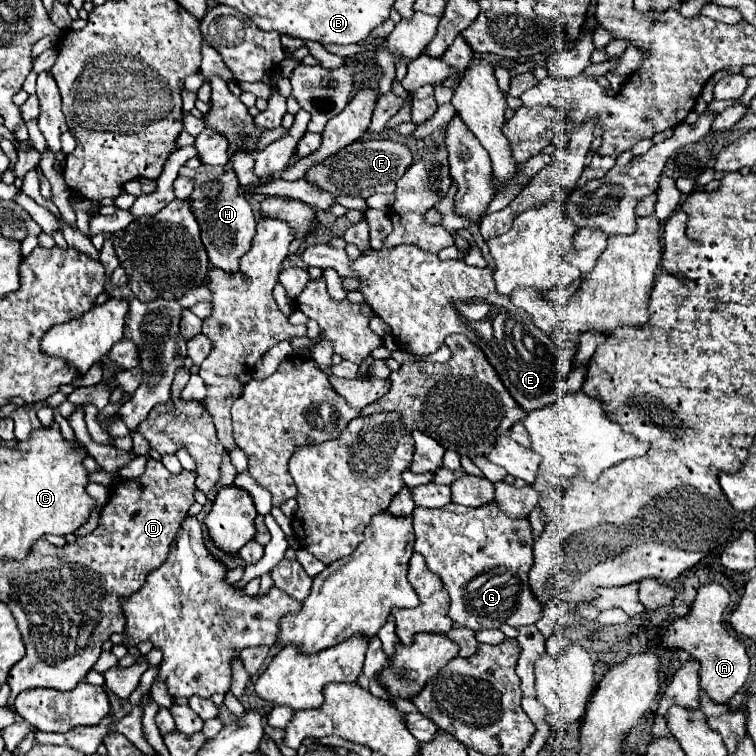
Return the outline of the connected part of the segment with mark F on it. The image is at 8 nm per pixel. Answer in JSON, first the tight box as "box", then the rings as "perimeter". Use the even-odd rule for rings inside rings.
{"box":[305,140,413,198],"perimeter":[[[357,140],[331,158],[315,164],[305,180],[317,184],[319,188],[331,192],[331,196],[361,196],[369,198],[375,192],[395,192],[397,180],[413,164],[413,154],[409,146],[393,140]]]}

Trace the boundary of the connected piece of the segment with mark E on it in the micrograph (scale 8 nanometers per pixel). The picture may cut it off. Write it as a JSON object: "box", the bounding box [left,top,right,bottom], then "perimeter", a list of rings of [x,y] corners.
{"box":[301,244,577,412],"perimeter":[[[315,244],[307,246],[301,258],[307,266],[333,266],[341,278],[351,276],[361,280],[357,290],[363,292],[365,302],[375,314],[391,326],[393,338],[401,350],[409,354],[433,354],[449,334],[459,332],[485,352],[505,388],[525,412],[545,408],[563,396],[559,388],[571,372],[577,350],[559,352],[551,336],[539,332],[511,298],[497,294],[489,268],[473,268],[463,260],[439,260],[437,254],[417,246],[395,246],[391,252],[371,250],[351,262],[345,250]]]}

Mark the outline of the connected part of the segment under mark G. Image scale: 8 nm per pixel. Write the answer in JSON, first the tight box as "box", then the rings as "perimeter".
{"box":[415,502,543,632],"perimeter":[[[491,502],[481,508],[467,508],[457,504],[447,504],[445,508],[415,508],[415,552],[419,552],[427,566],[441,578],[449,592],[449,618],[461,626],[475,632],[499,628],[501,624],[521,626],[535,624],[541,618],[543,606],[537,602],[529,588],[529,570],[533,566],[533,536],[529,520],[509,518],[501,508]]]}

